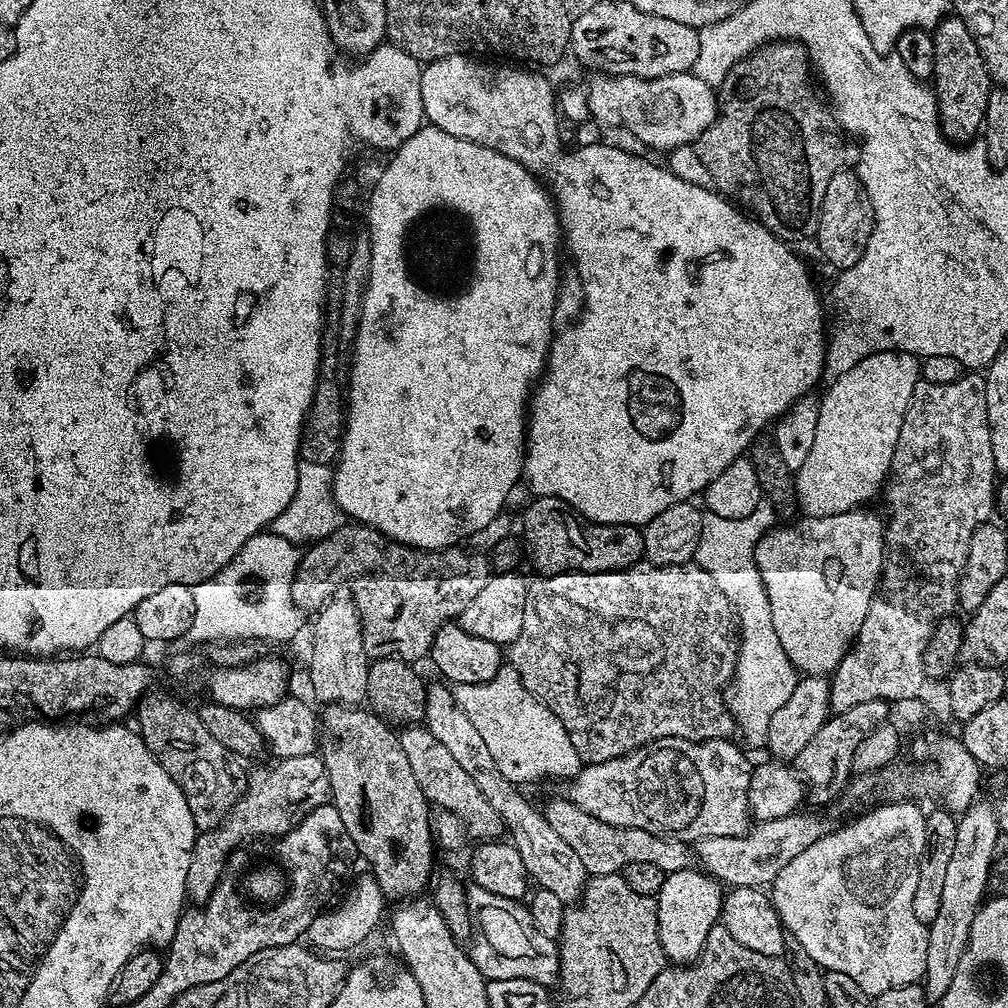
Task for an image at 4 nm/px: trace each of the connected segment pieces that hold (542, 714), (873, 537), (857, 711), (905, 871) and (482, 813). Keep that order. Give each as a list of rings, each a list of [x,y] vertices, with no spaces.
[[[501,670],[485,684],[457,684],[454,695],[456,705],[470,718],[474,730],[482,734],[482,742],[486,742],[498,770],[510,783],[525,786],[547,776],[571,778],[579,774],[582,761],[566,726],[539,698],[525,690],[515,671]]]
[[[861,507],[846,513],[831,514],[830,517],[804,516],[797,524],[771,529],[770,536],[780,540],[780,576],[784,579],[782,639],[786,658],[790,658],[797,673],[804,676],[827,677],[836,671],[858,630],[862,630],[866,610],[870,610],[870,602],[880,585],[880,571],[884,565],[885,521],[866,511]]]
[[[887,700],[861,702],[859,706],[850,706],[850,710],[829,715],[822,730],[818,730],[818,734],[814,734],[810,742],[806,742],[806,747],[797,754],[794,764],[806,777],[806,796],[809,801],[828,804],[835,796],[839,797],[843,793],[853,775],[852,763],[854,750],[858,750],[858,742],[862,742],[862,738],[866,738],[866,734],[870,734],[870,730],[874,730],[877,724],[883,724],[889,719],[888,708],[890,704]]]
[[[882,804],[878,808],[872,808],[865,816],[844,824],[841,828],[825,831],[818,842],[806,846],[798,858],[786,862],[782,870],[775,876],[770,885],[770,899],[779,914],[781,922],[784,923],[785,933],[792,936],[800,943],[800,948],[816,964],[821,964],[821,969],[838,974],[846,974],[862,986],[867,996],[877,997],[886,990],[894,990],[894,986],[906,986],[923,981],[926,970],[926,948],[928,929],[922,922],[918,922],[914,914],[914,890],[918,890],[918,870],[926,856],[926,826],[924,825],[925,813],[920,812],[916,804]]]
[[[427,726],[405,727],[399,737],[402,750],[410,761],[410,771],[413,772],[429,805],[454,814],[465,833],[469,837],[477,836],[477,841],[495,841],[501,835],[499,832],[505,831],[503,818],[494,810],[494,806],[490,806],[490,802],[486,802],[482,790],[474,786],[474,778],[470,778],[470,774],[466,774],[466,770],[462,770],[458,762],[454,762],[450,750],[446,750],[446,746],[442,746],[442,742],[434,738]]]

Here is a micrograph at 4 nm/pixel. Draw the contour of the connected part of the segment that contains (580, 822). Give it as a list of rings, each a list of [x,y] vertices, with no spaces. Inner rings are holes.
[[[566,798],[550,801],[548,805],[543,805],[542,811],[546,822],[550,822],[554,831],[562,837],[562,842],[566,842],[566,846],[572,847],[574,854],[582,858],[582,866],[589,877],[623,873],[630,862],[650,862],[665,874],[689,867],[690,848],[683,840],[669,840],[637,828],[610,826],[586,814],[586,810],[574,806]]]

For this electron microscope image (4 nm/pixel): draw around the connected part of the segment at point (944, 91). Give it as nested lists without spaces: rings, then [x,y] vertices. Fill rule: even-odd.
[[[949,14],[936,25],[932,32],[934,42],[934,91],[940,111],[940,128],[947,140],[965,145],[977,139],[984,126],[986,102],[990,98],[994,81],[989,76],[982,54],[959,16]]]

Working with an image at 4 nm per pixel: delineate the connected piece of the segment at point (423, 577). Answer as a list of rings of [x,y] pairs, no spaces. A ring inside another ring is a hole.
[[[345,522],[340,528],[334,530],[328,537],[322,537],[321,540],[315,541],[300,557],[300,564],[296,568],[296,577],[292,583],[292,601],[297,608],[301,610],[319,610],[324,607],[327,602],[337,595],[339,584],[348,584],[347,591],[350,593],[353,602],[356,604],[357,610],[360,612],[361,634],[364,639],[365,654],[372,660],[381,660],[382,658],[394,657],[396,660],[407,660],[409,662],[417,662],[429,655],[432,651],[432,643],[438,634],[438,630],[444,624],[455,621],[462,614],[462,610],[466,610],[466,606],[470,606],[471,600],[482,591],[482,586],[486,586],[490,575],[490,560],[487,555],[481,554],[479,551],[469,550],[464,546],[453,546],[450,548],[412,548],[409,544],[399,544],[396,540],[390,539],[386,534],[382,534],[378,530],[374,530],[365,524],[355,522]]]

